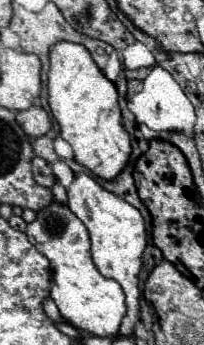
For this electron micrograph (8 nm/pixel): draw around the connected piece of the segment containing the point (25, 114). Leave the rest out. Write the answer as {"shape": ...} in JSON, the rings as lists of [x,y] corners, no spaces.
{"shape":[[[32,106],[28,110],[22,110],[22,112],[16,112],[16,122],[22,126],[22,130],[32,136],[32,138],[38,138],[38,136],[44,136],[50,132],[52,128],[52,122],[50,122],[50,116],[46,114],[44,108],[40,106]]]}

